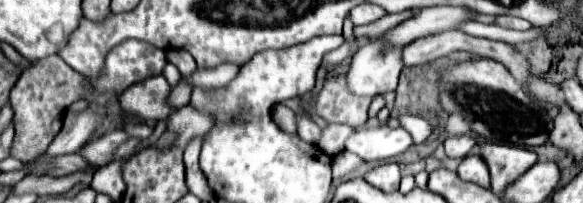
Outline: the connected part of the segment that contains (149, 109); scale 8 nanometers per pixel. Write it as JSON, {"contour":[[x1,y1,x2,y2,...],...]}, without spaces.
{"contour":[[152,76,142,82,132,84,120,96,120,106,124,112,134,116,152,116,156,120,166,118,172,108,166,106,170,86,164,76]]}

